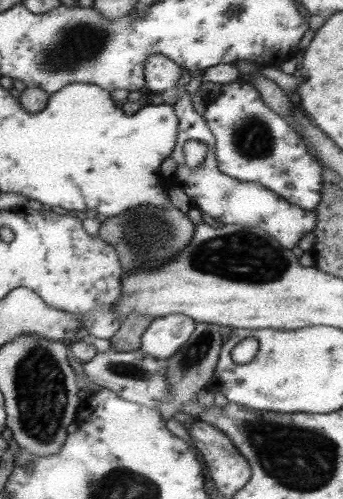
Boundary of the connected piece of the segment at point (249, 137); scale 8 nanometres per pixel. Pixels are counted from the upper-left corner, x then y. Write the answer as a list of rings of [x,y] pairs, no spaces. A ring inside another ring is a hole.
[[[239,79],[233,83],[223,84],[221,95],[206,101],[204,113],[210,131],[216,140],[216,159],[218,169],[239,181],[264,185],[289,204],[297,205],[301,210],[314,211],[321,200],[323,166],[316,157],[308,152],[308,147],[299,134],[260,97],[260,93],[247,80]]]

